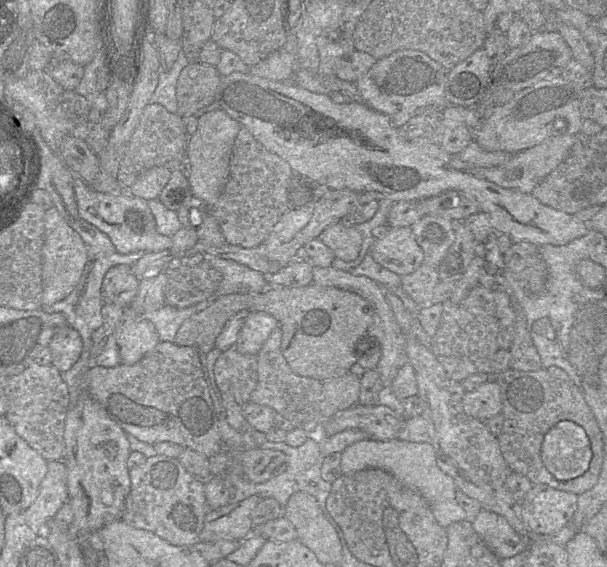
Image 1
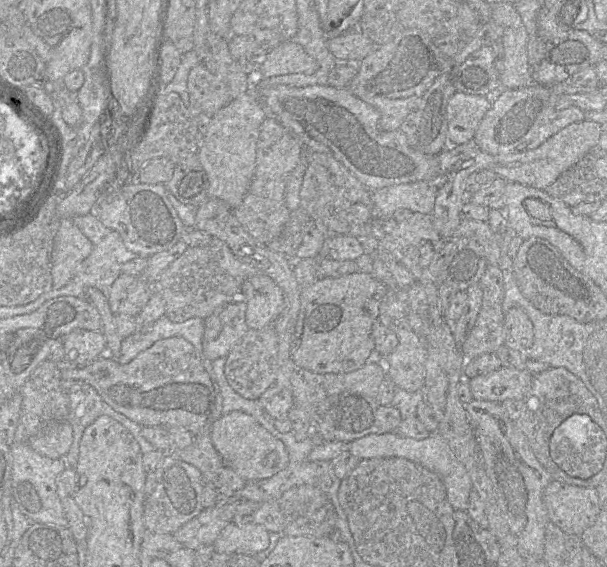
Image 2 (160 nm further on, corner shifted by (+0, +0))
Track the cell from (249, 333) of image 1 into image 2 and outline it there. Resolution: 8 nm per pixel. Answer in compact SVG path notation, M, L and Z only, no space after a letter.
M264 274L245 279L239 298L246 304L245 318L249 330L272 326L283 310L283 290Z

